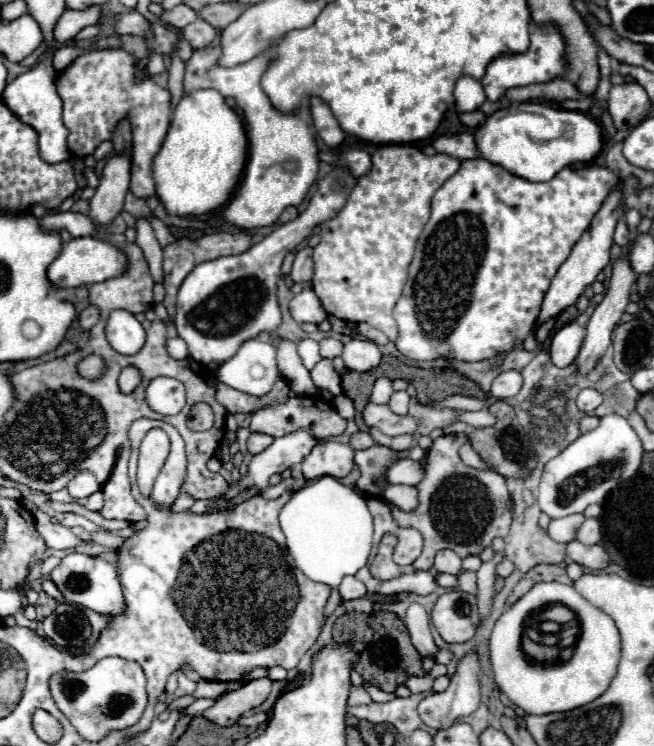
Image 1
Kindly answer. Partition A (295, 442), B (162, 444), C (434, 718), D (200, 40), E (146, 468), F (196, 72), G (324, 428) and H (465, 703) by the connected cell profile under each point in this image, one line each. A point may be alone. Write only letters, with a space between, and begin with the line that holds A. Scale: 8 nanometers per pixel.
A
B E
C H
D
F
G

